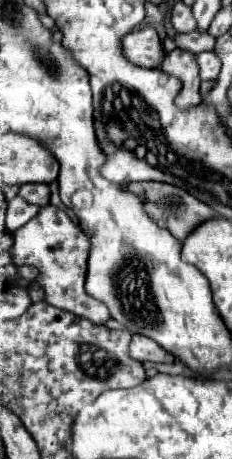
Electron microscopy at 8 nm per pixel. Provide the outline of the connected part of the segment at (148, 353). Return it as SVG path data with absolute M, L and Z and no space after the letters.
M132 335L130 357L134 357L136 361L150 361L150 363L164 363L164 361L172 363L174 361L174 355L170 355L158 343L142 335Z

